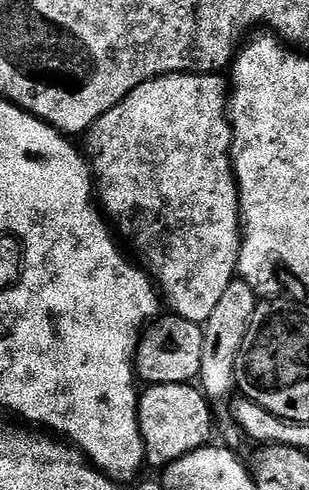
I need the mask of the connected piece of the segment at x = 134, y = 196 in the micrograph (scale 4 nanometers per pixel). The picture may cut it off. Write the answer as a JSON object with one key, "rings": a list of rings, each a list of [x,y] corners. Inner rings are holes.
{"rings":[[[181,73],[178,75],[163,75],[157,79],[146,81],[142,85],[138,85],[138,89],[131,91],[118,105],[114,105],[114,109],[110,109],[110,113],[102,113],[102,117],[98,117],[98,121],[94,121],[94,125],[83,136],[82,143],[86,148],[86,158],[92,168],[94,191],[98,196],[98,203],[103,214],[111,220],[115,230],[121,236],[124,234],[132,242],[133,249],[140,254],[141,260],[139,259],[139,262],[144,270],[152,276],[163,302],[167,306],[169,303],[172,306],[169,308],[186,321],[194,321],[201,325],[207,323],[210,313],[214,313],[218,301],[222,301],[226,289],[230,289],[233,279],[237,278],[236,266],[240,263],[240,255],[242,256],[240,190],[236,184],[236,175],[232,171],[229,80],[220,73],[215,75]]]}

